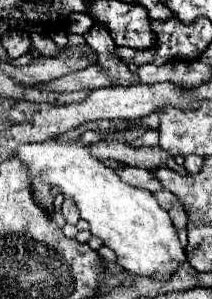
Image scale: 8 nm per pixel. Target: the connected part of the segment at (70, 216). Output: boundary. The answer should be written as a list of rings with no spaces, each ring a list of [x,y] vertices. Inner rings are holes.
[[[66,197],[64,203],[62,203],[62,215],[66,217],[66,223],[72,223],[72,225],[76,225],[78,219],[80,219],[78,207],[76,207],[76,203],[70,197]]]

